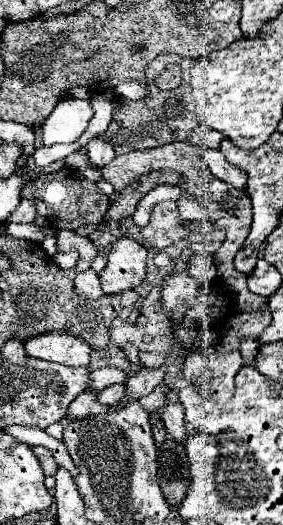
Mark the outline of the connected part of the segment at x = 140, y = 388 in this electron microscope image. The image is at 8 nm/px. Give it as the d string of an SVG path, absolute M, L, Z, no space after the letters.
M164 366L162 368L156 368L156 370L142 368L142 372L138 372L136 376L128 378L124 382L128 396L124 396L124 400L118 400L116 406L110 406L108 412L116 412L116 408L124 408L124 404L130 404L132 400L140 400L140 398L148 396L164 380L164 374L166 374L166 368Z

